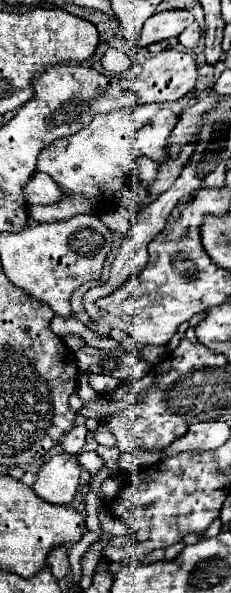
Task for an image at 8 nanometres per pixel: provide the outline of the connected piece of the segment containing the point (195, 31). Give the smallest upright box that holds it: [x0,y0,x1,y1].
[179,22,201,48]

